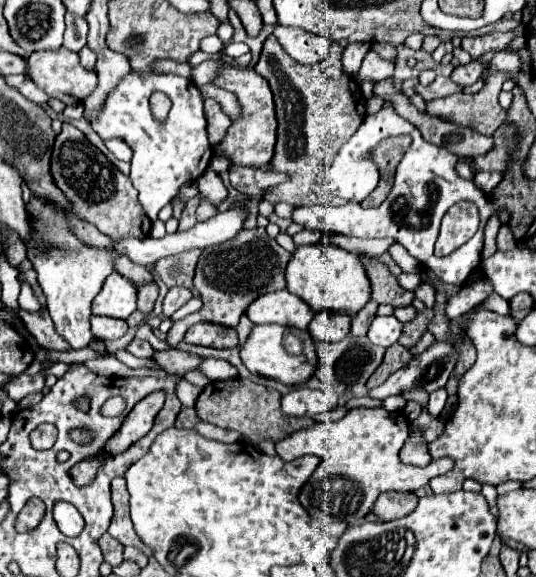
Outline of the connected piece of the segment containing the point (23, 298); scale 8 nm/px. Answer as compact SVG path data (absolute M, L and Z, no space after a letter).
M22 283L22 293L20 293L20 299L18 299L20 307L28 313L40 313L42 311L42 305L38 303L38 299L32 295L32 289L28 283Z

